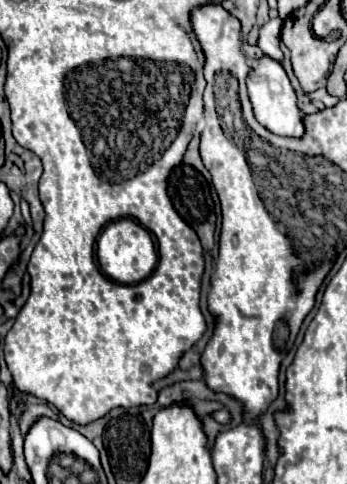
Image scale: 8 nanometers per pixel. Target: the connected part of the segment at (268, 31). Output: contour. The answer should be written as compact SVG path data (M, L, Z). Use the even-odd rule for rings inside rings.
M279 17L277 19L271 19L269 23L265 23L259 29L259 39L257 39L257 47L265 55L269 55L269 57L273 57L277 61L283 59L283 53L279 49L279 29L281 29L281 19Z

